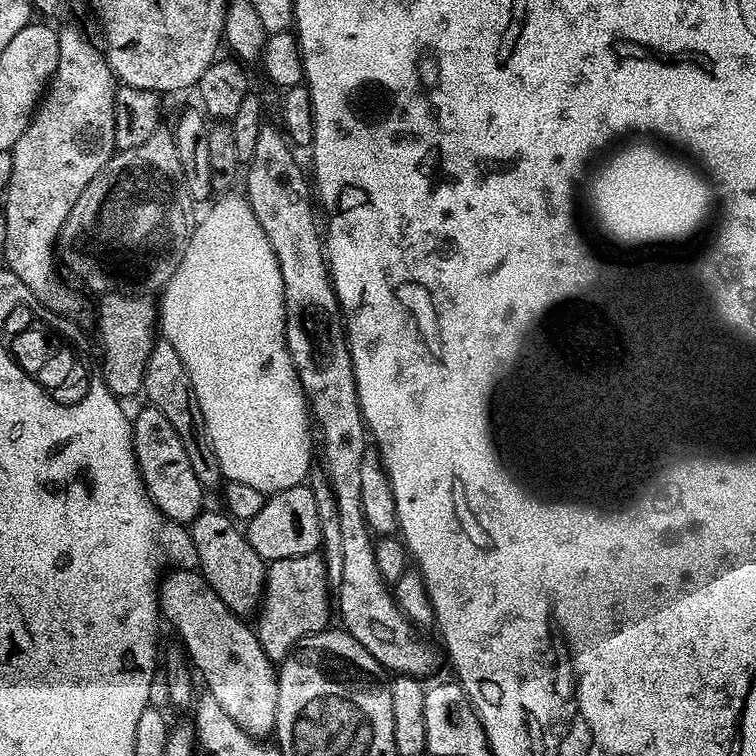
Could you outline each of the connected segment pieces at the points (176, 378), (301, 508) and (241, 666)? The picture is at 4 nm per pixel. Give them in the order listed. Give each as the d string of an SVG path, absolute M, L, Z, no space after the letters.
M157 339L155 346L150 350L142 392L145 397L148 395L147 403L151 407L162 410L170 426L178 430L178 438L182 438L182 446L186 446L186 455L190 457L190 466L194 466L194 474L198 474L198 482L202 482L208 490L212 490L216 483L219 485L222 477L218 458L210 446L208 435L204 432L204 420L196 405L190 374L186 374L186 366L182 366L182 358L178 358L178 350L174 350L174 346L170 346L168 340Z
M297 486L271 493L265 499L262 510L247 521L246 535L250 546L265 562L313 555L320 548L320 527L318 506L314 506L311 487Z
M176 568L169 576L167 573L158 585L158 599L163 619L176 627L179 643L208 687L207 695L215 698L246 734L271 737L278 710L278 668L262 650L249 621L231 612L199 571Z

